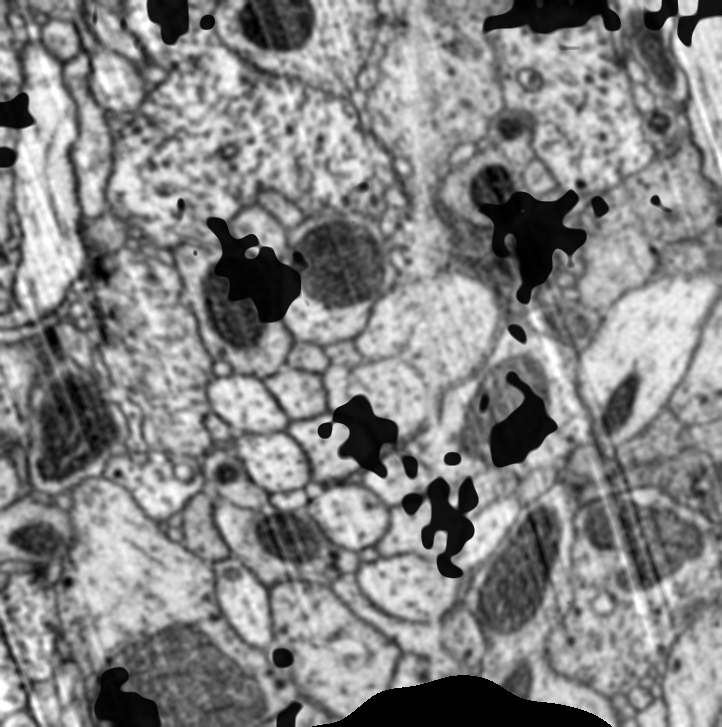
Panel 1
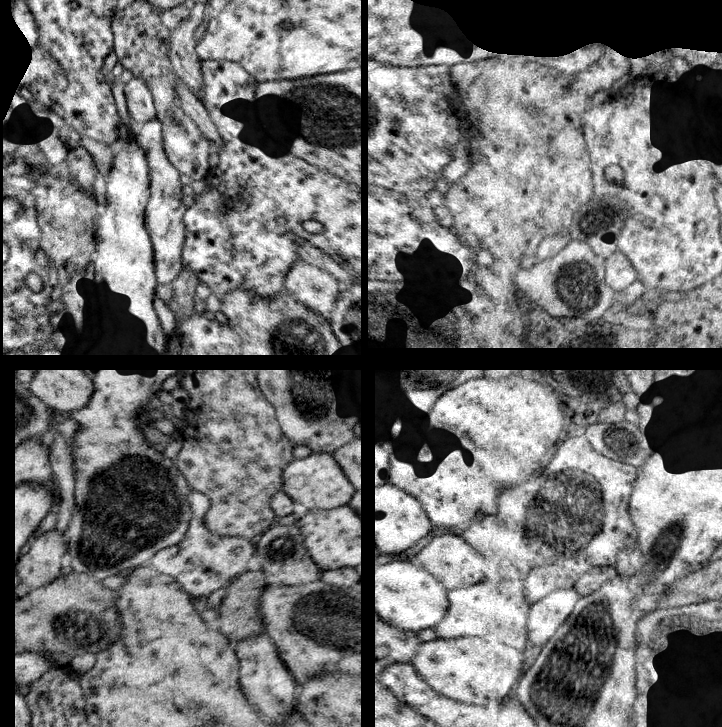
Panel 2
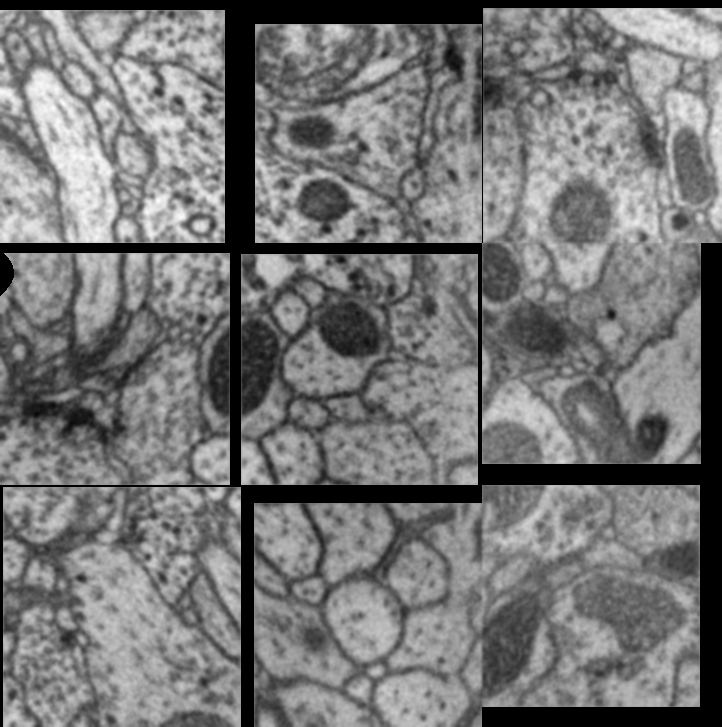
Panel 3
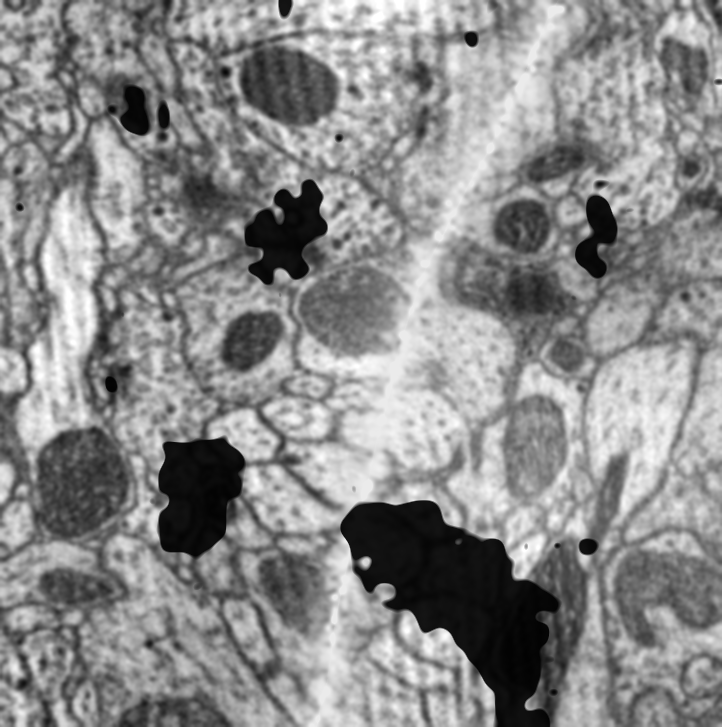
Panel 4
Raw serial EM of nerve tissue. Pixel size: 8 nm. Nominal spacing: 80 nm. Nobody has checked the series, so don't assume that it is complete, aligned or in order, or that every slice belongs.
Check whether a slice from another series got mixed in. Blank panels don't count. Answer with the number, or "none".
none

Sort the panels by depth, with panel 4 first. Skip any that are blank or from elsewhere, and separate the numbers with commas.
4, 2, 1, 3

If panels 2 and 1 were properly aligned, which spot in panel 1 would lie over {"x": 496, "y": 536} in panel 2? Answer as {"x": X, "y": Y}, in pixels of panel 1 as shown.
{"x": 439, "y": 444}

